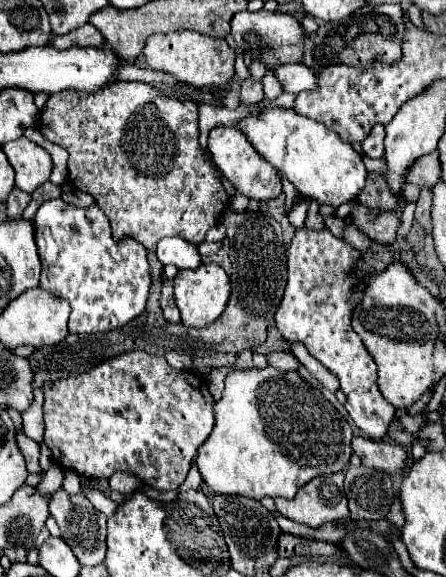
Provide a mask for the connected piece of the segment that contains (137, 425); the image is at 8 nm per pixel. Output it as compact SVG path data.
M124 352L120 356L114 356L102 364L98 364L96 368L92 368L86 374L74 376L74 378L66 378L66 380L56 380L52 382L52 386L46 390L46 400L44 400L44 422L46 422L46 430L44 430L44 442L52 452L54 462L62 464L68 470L78 472L84 478L96 480L96 478L110 478L116 472L128 472L136 478L140 478L144 484L152 486L154 490L166 492L166 490L176 490L190 468L190 462L196 458L198 448L206 442L206 438L210 436L212 428L214 428L214 396L208 390L208 384L204 378L200 378L198 374L194 374L192 370L176 370L172 368L164 356L152 356L146 352Z

